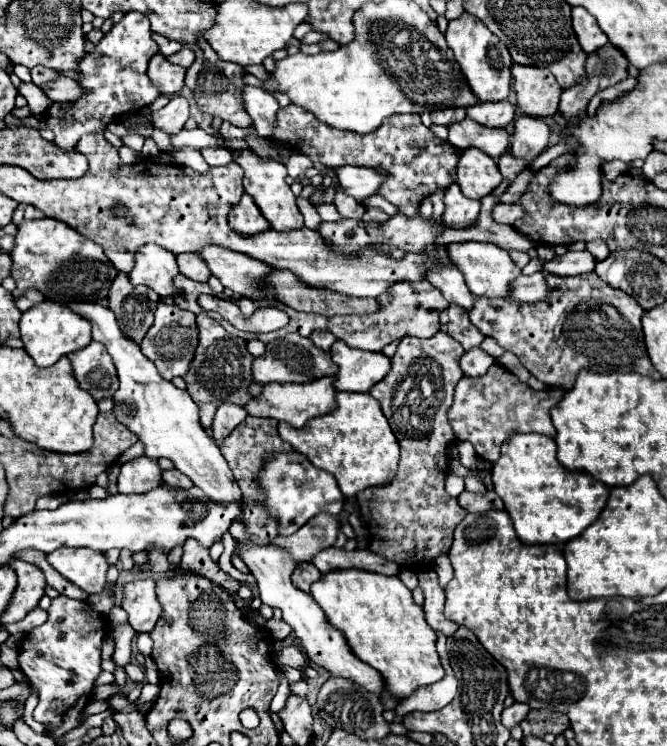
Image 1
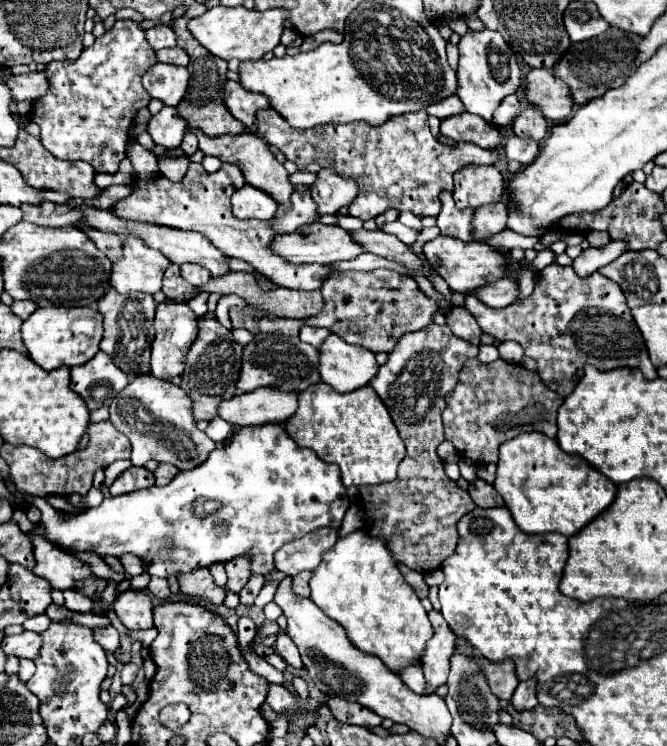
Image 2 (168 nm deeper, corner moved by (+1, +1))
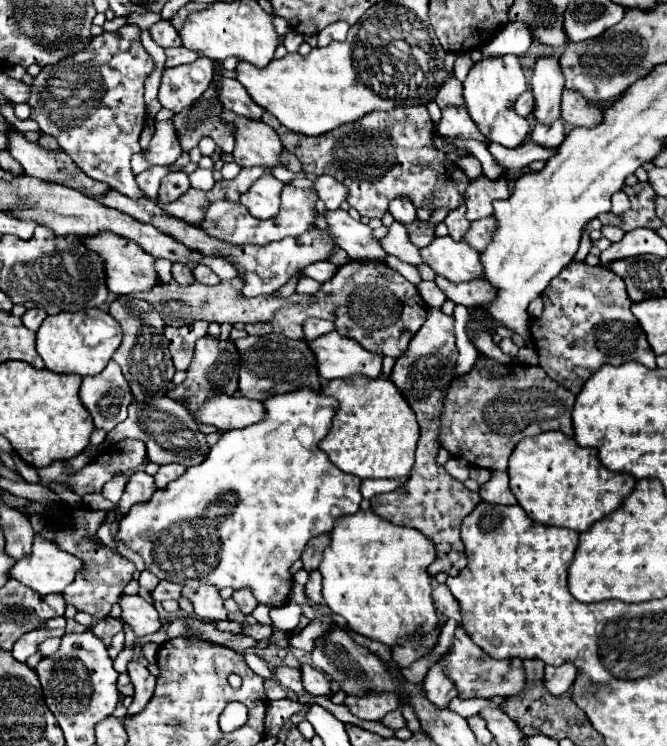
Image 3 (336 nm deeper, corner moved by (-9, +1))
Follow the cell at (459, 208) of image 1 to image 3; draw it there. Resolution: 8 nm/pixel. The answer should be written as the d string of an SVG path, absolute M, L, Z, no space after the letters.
M461 204L459 208L451 210L449 216L445 218L445 224L447 224L449 236L451 236L453 240L463 240L463 234L465 234L467 228L469 228L469 220L465 218L465 206Z

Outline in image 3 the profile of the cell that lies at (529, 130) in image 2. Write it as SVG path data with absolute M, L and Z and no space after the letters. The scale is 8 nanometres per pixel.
M541 56L535 64L531 90L535 94L533 118L543 124L551 124L561 116L561 92L563 74L559 70L559 60L555 56Z

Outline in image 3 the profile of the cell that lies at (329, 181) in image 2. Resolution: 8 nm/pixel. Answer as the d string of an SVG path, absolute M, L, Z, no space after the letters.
M319 176L313 184L313 190L325 202L327 210L337 210L347 200L347 188L331 176Z

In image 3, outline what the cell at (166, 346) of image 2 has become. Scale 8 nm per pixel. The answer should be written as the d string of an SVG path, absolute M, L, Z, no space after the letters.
M193 322L187 326L167 326L165 328L165 338L169 342L169 352L173 356L173 364L177 370L187 370L193 352L195 352L195 342L207 334L207 322Z

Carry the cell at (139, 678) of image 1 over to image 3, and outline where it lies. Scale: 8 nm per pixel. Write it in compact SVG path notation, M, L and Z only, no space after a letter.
M131 660L129 666L127 666L127 674L131 678L131 684L135 688L135 694L133 694L133 702L131 706L127 708L127 714L137 714L145 708L147 700L153 696L153 690L155 690L155 676L137 660Z

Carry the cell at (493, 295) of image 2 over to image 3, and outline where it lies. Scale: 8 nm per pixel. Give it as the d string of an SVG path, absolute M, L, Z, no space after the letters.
M437 276L435 284L443 290L443 294L453 300L455 304L463 304L467 308L479 306L483 302L491 302L495 298L495 290L491 290L491 286L487 286L489 282L483 278L475 278L471 282L447 282L447 278Z

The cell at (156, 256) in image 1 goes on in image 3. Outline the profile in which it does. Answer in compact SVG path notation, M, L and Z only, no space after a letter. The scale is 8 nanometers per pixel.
M97 234L97 238L79 238L89 250L95 250L103 258L103 268L107 272L107 288L109 292L123 296L123 294L133 294L133 292L145 292L157 282L157 272L155 272L155 258L149 256L147 252L139 250L139 246L131 240L125 240L115 234Z

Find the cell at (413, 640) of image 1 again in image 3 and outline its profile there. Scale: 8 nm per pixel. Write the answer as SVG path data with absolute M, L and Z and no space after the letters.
M373 510L341 516L331 530L331 544L319 564L325 604L341 614L357 634L393 646L397 640L413 636L417 628L433 630L437 624L427 572L433 562L435 544L419 530L395 526Z

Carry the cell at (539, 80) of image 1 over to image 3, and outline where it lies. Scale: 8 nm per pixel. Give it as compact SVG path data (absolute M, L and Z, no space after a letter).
M563 90L561 118L567 124L595 128L603 120L603 110L605 110L605 106L599 106L595 102L587 102L579 92Z

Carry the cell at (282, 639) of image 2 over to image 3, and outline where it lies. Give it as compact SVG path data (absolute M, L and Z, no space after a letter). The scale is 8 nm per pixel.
M303 664L301 666L301 674L303 674L303 686L309 694L313 696L325 696L325 698L333 698L333 690L331 690L331 684L329 680L325 678L323 672L319 672L317 668L309 666L309 664Z

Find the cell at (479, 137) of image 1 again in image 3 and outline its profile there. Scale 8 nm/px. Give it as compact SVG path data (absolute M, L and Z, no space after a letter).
M447 108L441 112L441 120L437 122L437 134L445 138L473 138L473 140L485 140L475 122L471 122L465 108Z

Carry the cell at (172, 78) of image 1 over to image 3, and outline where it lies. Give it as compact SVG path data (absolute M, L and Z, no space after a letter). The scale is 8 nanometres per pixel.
M199 58L193 64L167 68L159 86L159 102L173 114L191 106L209 88L213 78L213 62Z

